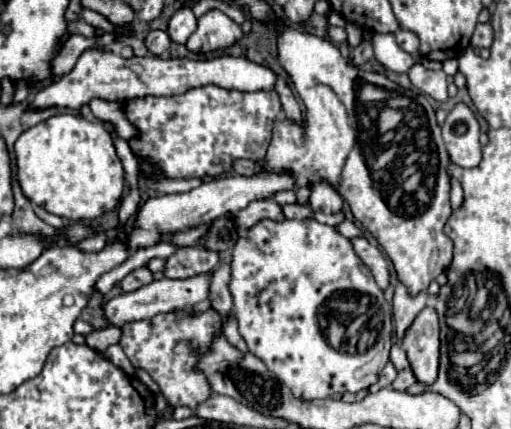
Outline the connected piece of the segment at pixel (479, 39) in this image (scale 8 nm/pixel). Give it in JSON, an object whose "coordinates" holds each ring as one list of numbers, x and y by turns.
{"coordinates":[[478,24,476,30,474,30,474,36,470,40,470,46,472,48,488,48,494,40,494,32,492,32,492,26,490,24]]}

